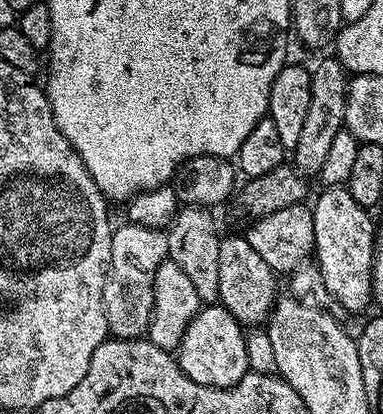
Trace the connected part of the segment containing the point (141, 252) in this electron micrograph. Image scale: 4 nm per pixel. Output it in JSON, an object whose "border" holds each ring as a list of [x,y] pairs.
{"border":[[[132,222],[122,225],[116,225],[111,236],[111,263],[103,293],[107,328],[116,338],[143,338],[155,303],[155,269],[168,261],[167,231]]]}

